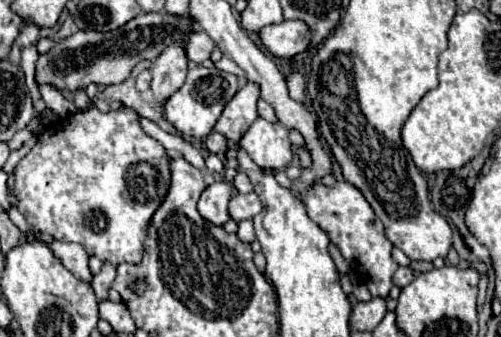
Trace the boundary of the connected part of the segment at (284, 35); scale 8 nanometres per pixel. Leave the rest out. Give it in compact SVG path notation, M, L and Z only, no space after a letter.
M284 20L282 24L264 26L258 32L266 50L276 58L292 58L306 50L312 38L310 28L300 20Z

